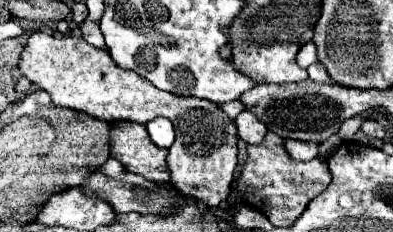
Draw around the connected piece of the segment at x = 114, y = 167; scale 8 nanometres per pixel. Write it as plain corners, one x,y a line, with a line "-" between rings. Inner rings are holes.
109,158
105,164
103,164
103,168
99,168
101,172
105,172
107,176
111,176
111,178
123,178
123,172
125,172
125,168
119,164
119,162
115,162
115,158

